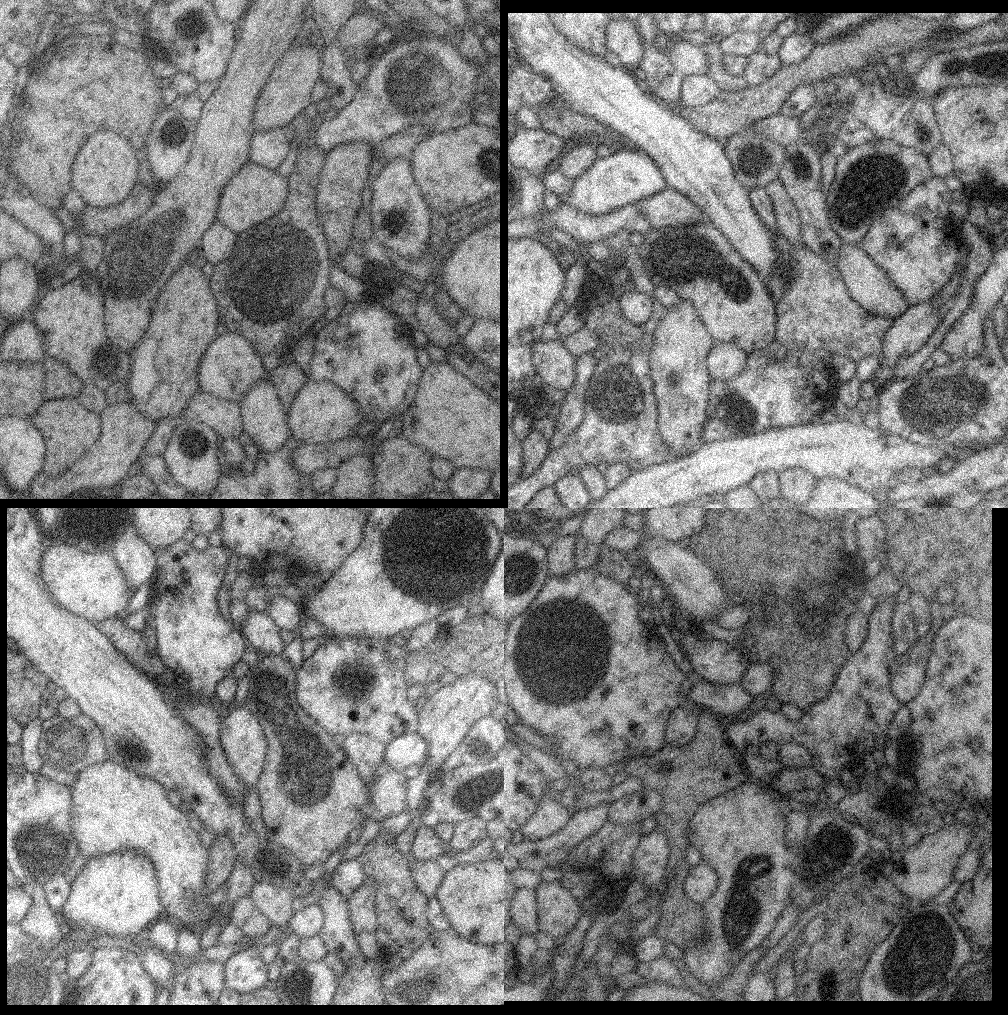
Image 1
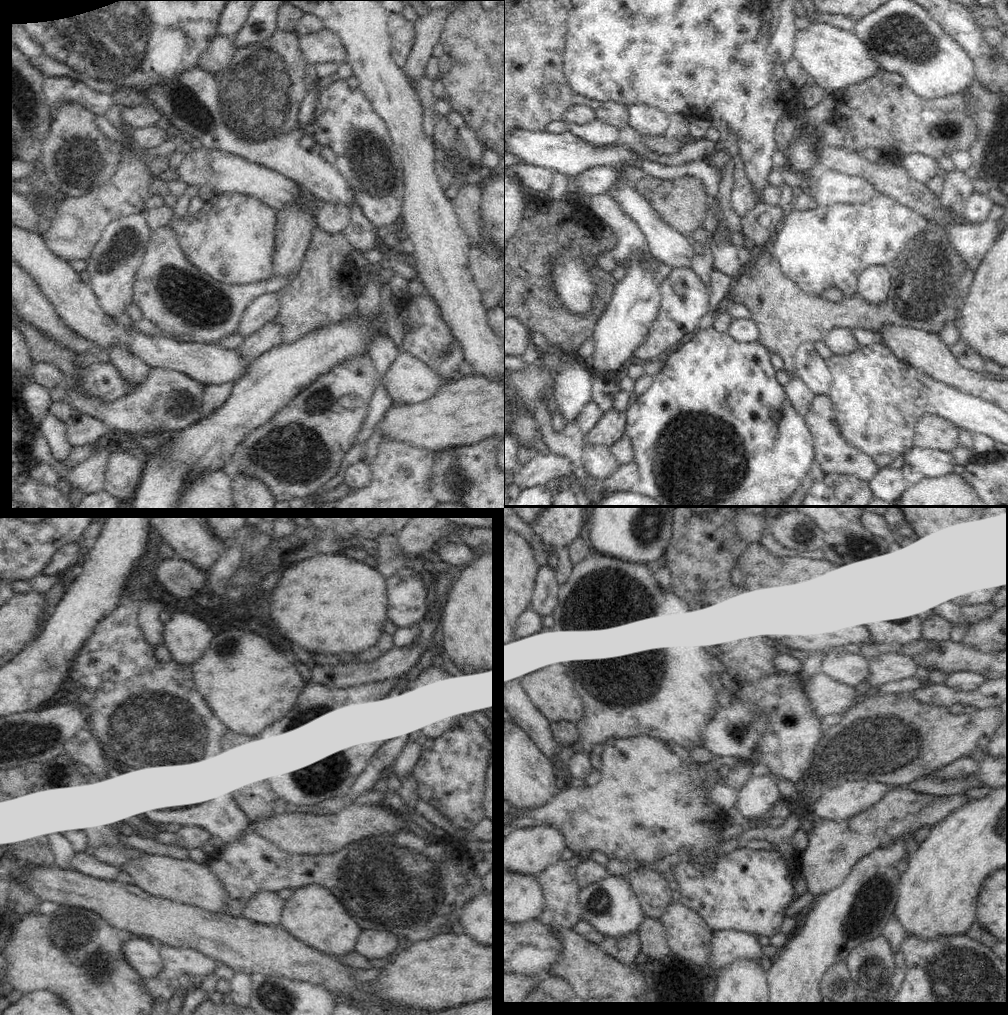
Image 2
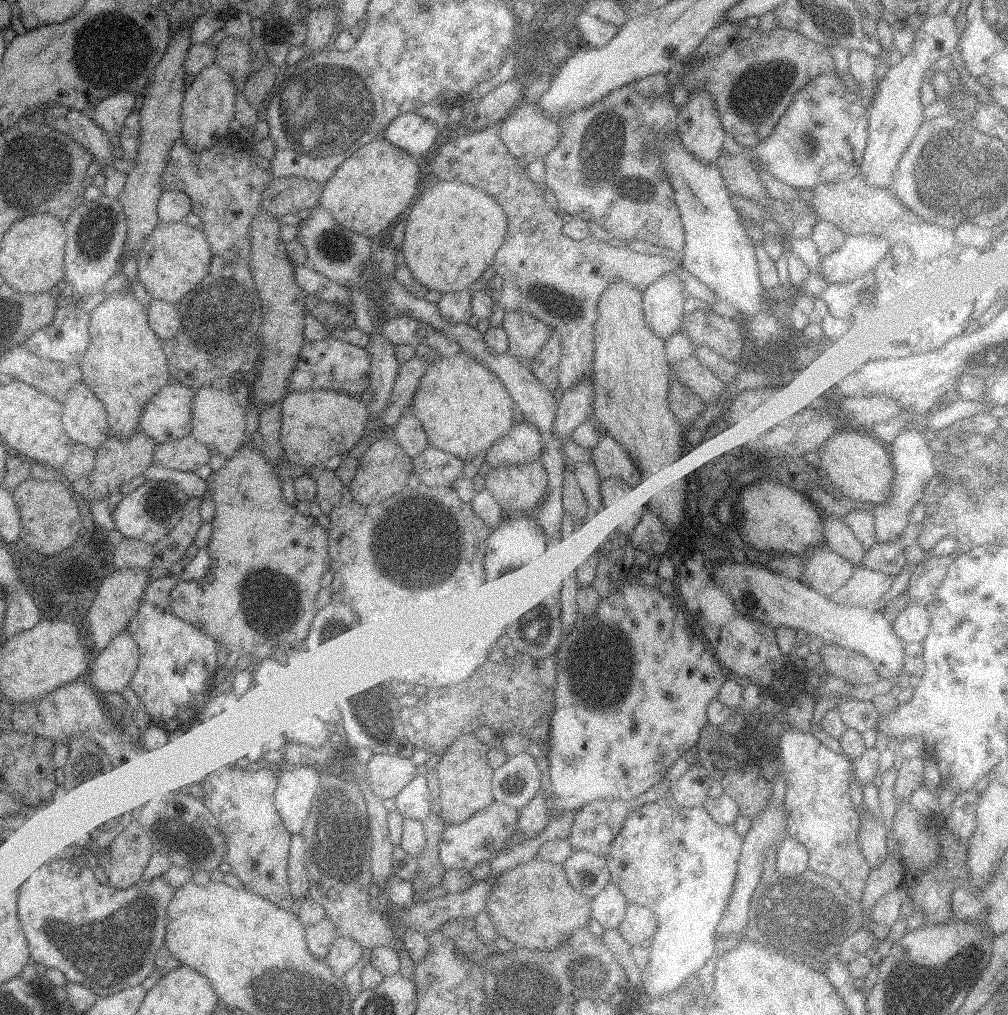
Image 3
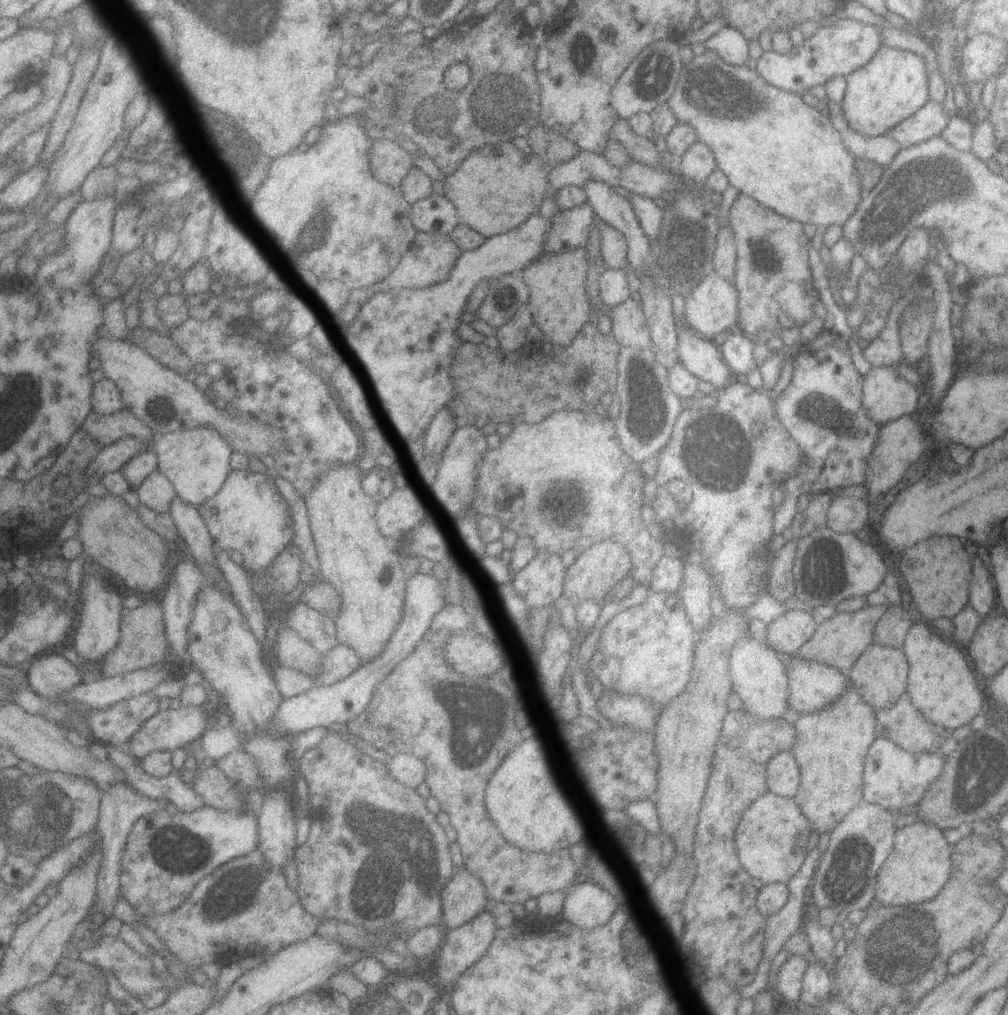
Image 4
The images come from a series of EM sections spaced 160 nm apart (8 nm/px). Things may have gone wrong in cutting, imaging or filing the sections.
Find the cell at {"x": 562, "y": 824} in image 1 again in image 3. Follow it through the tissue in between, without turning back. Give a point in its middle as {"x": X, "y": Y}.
{"x": 597, "y": 822}

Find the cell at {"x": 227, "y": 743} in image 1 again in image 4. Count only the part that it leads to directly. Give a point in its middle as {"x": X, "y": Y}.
{"x": 712, "y": 307}

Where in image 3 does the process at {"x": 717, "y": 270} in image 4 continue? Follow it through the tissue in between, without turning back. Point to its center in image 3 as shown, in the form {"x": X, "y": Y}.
{"x": 299, "y": 886}

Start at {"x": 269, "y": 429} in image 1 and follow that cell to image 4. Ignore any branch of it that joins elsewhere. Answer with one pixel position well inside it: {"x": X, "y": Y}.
{"x": 756, "y": 676}

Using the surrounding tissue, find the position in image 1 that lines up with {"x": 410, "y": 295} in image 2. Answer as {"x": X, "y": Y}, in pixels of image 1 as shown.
{"x": 808, "y": 404}

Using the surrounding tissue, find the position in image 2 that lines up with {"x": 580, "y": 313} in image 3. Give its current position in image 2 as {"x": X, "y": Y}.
{"x": 447, "y": 457}

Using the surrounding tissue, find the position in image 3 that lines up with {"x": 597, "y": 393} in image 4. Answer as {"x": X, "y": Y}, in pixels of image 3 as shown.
{"x": 421, "y": 701}

